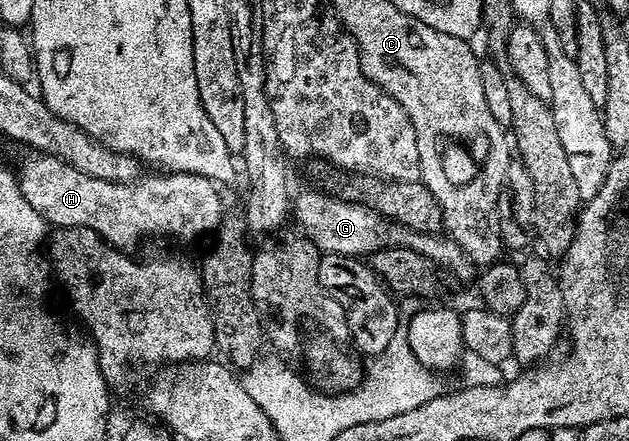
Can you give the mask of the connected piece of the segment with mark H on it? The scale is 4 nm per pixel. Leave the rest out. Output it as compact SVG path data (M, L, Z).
M26 152L19 160L18 168L16 167L18 187L24 200L28 200L28 204L32 204L32 208L36 208L36 212L40 212L51 227L83 226L96 232L102 241L109 242L115 248L130 248L126 246L140 241L141 238L150 238L153 234L163 234L166 238L179 238L182 242L190 242L201 234L209 235L217 231L224 217L224 209L222 210L222 198L218 195L219 187L213 177L169 172L158 172L153 176L155 178L143 177L132 182L100 180L96 176L88 176L88 172L80 172L80 168L60 160L55 154L41 152Z

